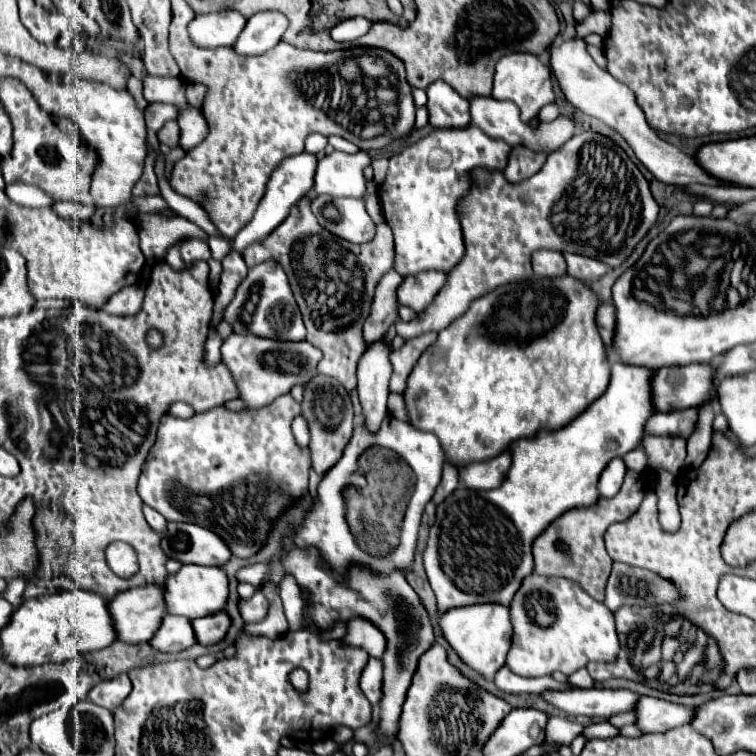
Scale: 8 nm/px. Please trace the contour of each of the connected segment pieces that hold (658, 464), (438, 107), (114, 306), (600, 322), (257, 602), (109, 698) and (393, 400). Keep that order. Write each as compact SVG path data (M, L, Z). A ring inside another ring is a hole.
M647 435L641 445L647 453L647 473L653 473L653 469L665 469L677 475L685 467L685 439L683 437Z
M435 81L427 87L427 111L429 111L429 125L437 129L447 127L467 127L471 123L469 115L469 101L459 97L455 89L451 89L443 81Z
M131 285L125 287L119 295L113 295L101 309L111 315L135 315L143 303L143 287Z
M601 303L599 311L597 311L597 327L603 337L603 343L607 347L611 347L611 337L615 335L615 309L613 309L613 305Z
M255 591L255 595L249 601L239 603L239 611L241 611L245 623L261 621L263 617L267 617L267 609L269 609L269 601L261 591Z
M123 673L115 679L109 679L109 681L101 681L97 683L91 691L89 691L89 699L95 703L95 705L103 705L105 709L113 711L115 707L119 707L125 697L131 693L131 681L129 677Z
M391 393L389 395L389 413L401 421L407 421L409 423L409 417L407 417L407 407L405 407L405 401L401 395L397 393Z

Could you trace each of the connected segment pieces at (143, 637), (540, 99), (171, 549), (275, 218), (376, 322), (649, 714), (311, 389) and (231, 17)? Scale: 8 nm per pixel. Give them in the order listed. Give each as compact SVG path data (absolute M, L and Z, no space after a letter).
M143 585L123 591L109 605L117 639L125 643L151 641L159 621L167 615L163 609L163 585Z
M509 53L499 59L495 67L495 81L493 81L493 97L513 101L521 109L521 119L527 123L531 121L539 109L547 103L555 103L551 71L547 65L539 61L539 57L531 53Z
M169 523L161 549L183 565L222 566L231 558L230 549L215 533L193 523Z
M299 153L293 157L287 157L271 175L267 183L265 197L261 199L252 220L235 236L232 240L232 248L242 252L251 243L261 241L275 229L279 223L285 221L291 205L295 205L311 187L313 187L313 177L315 177L315 165L317 157L309 153Z
M391 269L377 283L375 299L371 305L371 315L363 325L365 341L379 341L381 337L387 335L389 327L399 319L397 287L401 285L401 281L403 277L395 269Z
M641 697L635 711L637 711L637 725L645 733L663 733L667 729L687 725L691 723L691 717L695 717L693 707L663 701L657 697Z
M315 375L307 385L305 385L305 397L303 397L303 405L301 411L309 423L311 429L311 457L313 457L313 469L319 477L323 477L323 473L327 473L327 469L331 469L331 465L335 465L335 461L339 461L339 457L343 455L343 445L347 445L347 441L353 435L353 405L349 399L349 393L345 391L345 387L325 375Z
M225 9L217 13L197 15L189 23L189 35L199 47L233 47L239 33L243 31L243 25L247 25L247 17L235 9Z

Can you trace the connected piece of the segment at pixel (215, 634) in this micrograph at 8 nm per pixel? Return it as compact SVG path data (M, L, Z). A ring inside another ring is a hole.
M219 611L219 613L207 615L207 617L195 619L193 627L195 627L197 643L201 643L201 645L219 643L227 635L229 625L231 625L231 617L227 611Z

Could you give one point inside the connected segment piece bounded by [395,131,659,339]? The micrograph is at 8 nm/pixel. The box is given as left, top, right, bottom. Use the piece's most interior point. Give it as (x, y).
(589, 198)

